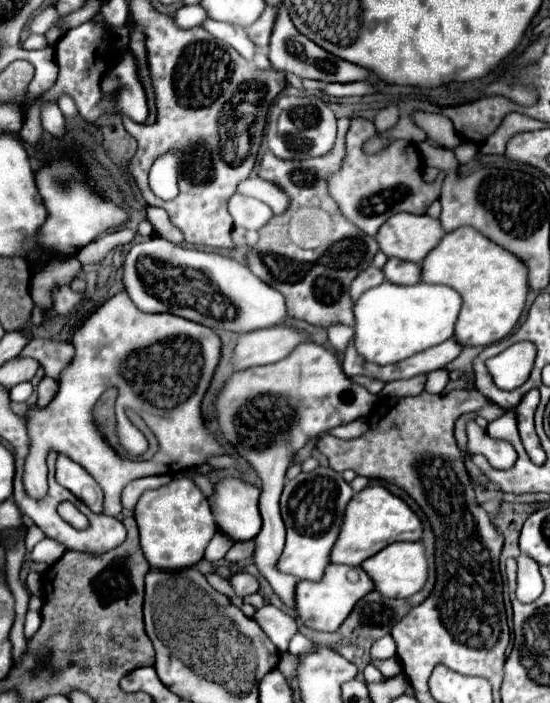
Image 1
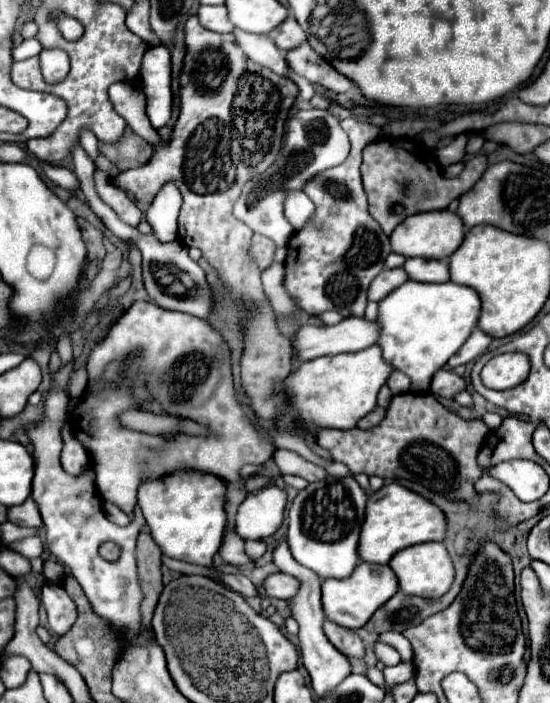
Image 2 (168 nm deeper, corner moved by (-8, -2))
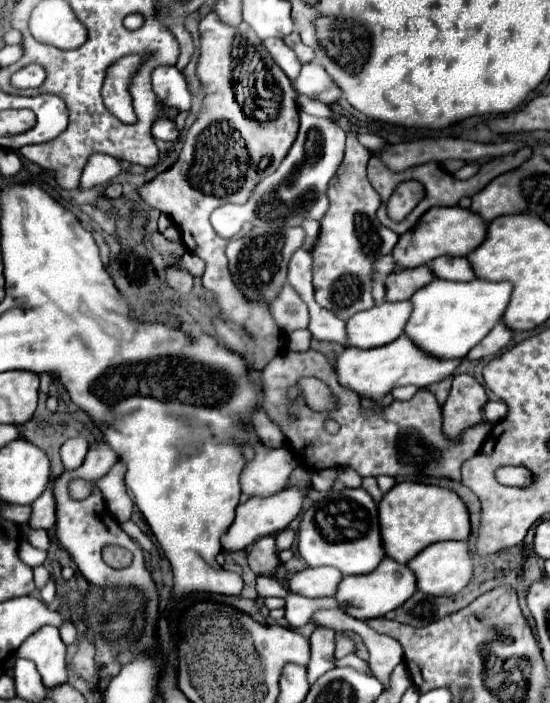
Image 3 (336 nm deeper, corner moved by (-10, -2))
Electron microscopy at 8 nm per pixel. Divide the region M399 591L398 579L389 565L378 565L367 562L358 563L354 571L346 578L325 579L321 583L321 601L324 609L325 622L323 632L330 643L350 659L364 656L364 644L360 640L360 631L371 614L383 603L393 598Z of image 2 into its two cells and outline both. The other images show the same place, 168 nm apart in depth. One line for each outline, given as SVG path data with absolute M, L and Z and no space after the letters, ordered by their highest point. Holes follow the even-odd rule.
M358 563L350 576L325 579L321 583L321 601L325 620L330 620L342 628L360 632L370 620L371 614L374 614L374 611L387 600L393 598L397 591L399 591L398 579L389 565Z
M325 620L323 624L323 632L326 638L330 640L330 643L340 650L344 656L350 659L362 658L364 656L364 644L360 640L360 632L354 630L348 630L348 628L342 628L330 620Z

